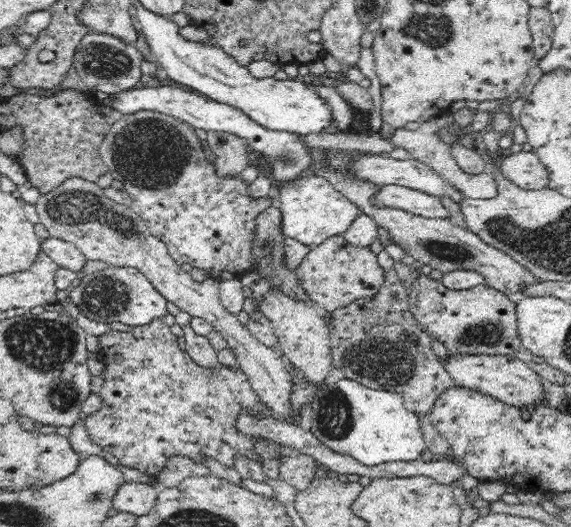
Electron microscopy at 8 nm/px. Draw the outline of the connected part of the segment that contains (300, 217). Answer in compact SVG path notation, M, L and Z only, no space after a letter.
M304 176L277 187L274 200L282 212L282 228L287 239L294 238L311 247L324 243L334 235L342 235L361 211L357 205L342 196L327 179L316 176Z

